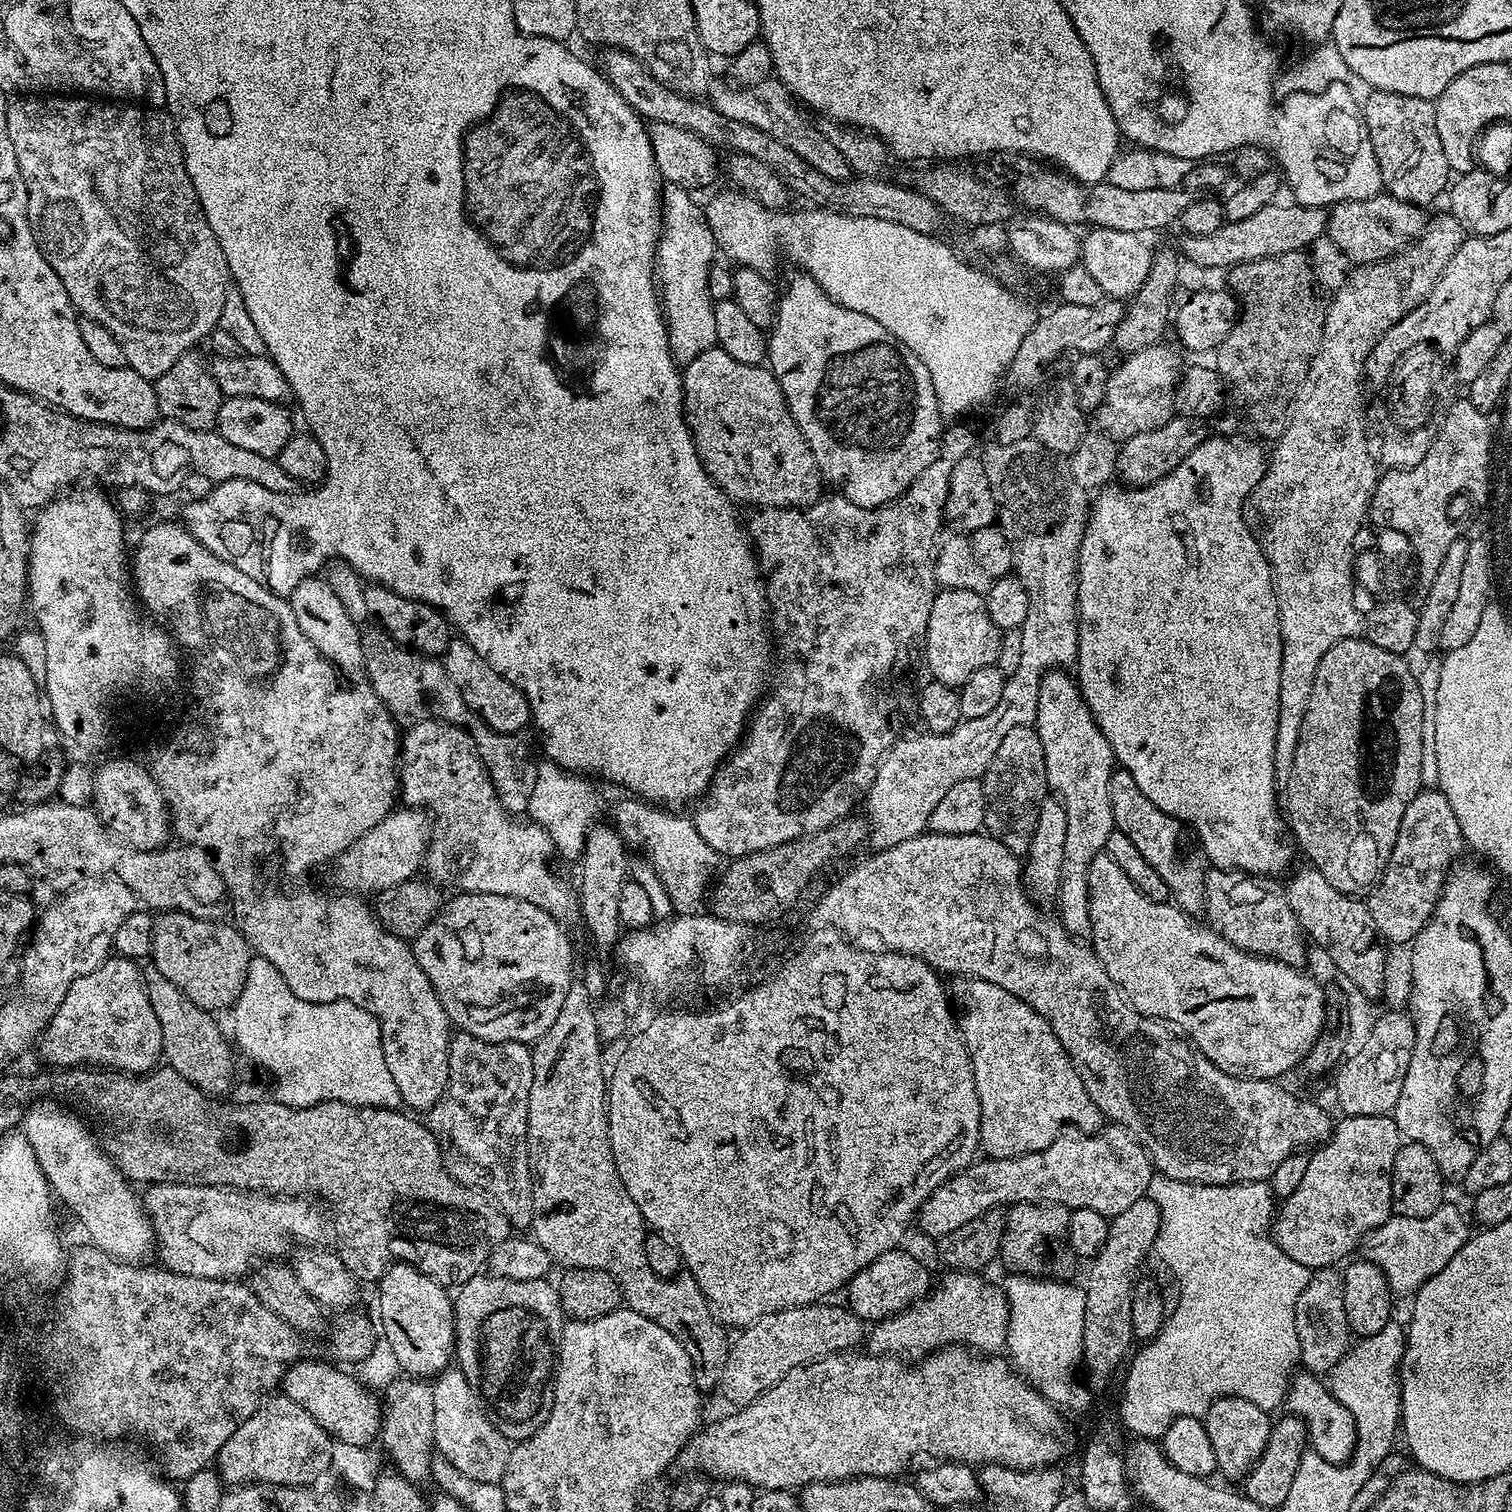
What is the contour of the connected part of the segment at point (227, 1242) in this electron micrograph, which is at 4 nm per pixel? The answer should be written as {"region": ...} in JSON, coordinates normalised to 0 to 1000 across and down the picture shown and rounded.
{"region":[[[102,783],[95,789],[94,793],[103,816],[104,831],[106,828],[109,833],[106,834],[115,837],[116,841],[121,844],[128,845],[161,845],[164,841],[164,843],[167,841],[170,835],[169,833],[172,830],[177,831],[175,832],[188,832],[194,825],[193,819],[200,820],[197,821],[206,824],[211,821],[209,819],[214,816],[214,812],[216,815],[216,804],[212,802],[212,797],[204,792],[178,791],[174,788],[159,788],[158,786],[138,783]]]}

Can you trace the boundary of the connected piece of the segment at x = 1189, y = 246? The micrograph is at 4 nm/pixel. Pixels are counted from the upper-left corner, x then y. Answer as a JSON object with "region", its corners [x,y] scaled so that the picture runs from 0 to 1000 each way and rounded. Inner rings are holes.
{"region":[[[842,134],[835,136],[827,144],[821,144],[821,147],[811,147],[803,155],[794,156],[781,155],[779,159],[780,166],[782,171],[794,177],[810,177],[814,179],[818,175],[823,175],[827,172],[840,171],[845,168],[862,167],[867,165],[868,161],[878,153],[878,140],[875,138],[864,136],[862,138],[856,134],[847,135]]]}

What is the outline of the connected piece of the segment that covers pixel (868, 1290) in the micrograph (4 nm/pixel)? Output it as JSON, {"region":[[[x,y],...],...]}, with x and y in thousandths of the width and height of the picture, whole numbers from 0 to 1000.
{"region":[[[597,825],[589,825],[561,847],[560,862],[565,870],[572,874],[581,874],[588,869],[599,867],[603,862],[606,862],[610,858],[614,856],[615,849],[614,849],[613,837],[607,831],[598,827]]]}

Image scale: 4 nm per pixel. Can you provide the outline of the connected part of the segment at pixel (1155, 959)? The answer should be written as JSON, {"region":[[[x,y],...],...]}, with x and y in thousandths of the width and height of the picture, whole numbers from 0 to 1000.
{"region":[[[731,565],[724,566],[721,569],[721,575],[720,576],[720,596],[721,597],[721,610],[722,616],[721,617],[722,626],[724,627],[725,632],[730,636],[730,641],[734,644],[734,647],[738,649],[738,651],[743,655],[745,663],[752,667],[757,672],[762,672],[764,675],[769,675],[773,678],[778,679],[780,677],[780,682],[794,696],[800,702],[806,705],[814,712],[821,712],[823,714],[844,714],[849,713],[854,706],[859,707],[862,704],[864,697],[869,692],[872,684],[877,679],[876,674],[876,665],[877,663],[877,656],[874,653],[872,653],[864,644],[860,643],[859,640],[854,638],[849,638],[847,635],[843,635],[837,632],[827,632],[821,627],[817,627],[811,620],[808,620],[805,616],[802,616],[801,613],[797,612],[793,608],[789,607],[784,603],[780,603],[777,598],[774,597],[768,597],[758,594],[747,581],[745,581],[743,576]]]}

